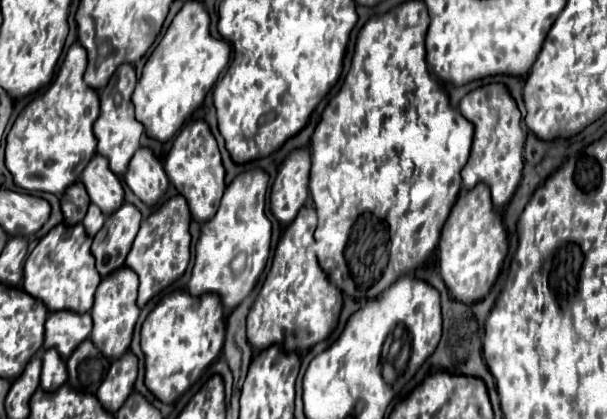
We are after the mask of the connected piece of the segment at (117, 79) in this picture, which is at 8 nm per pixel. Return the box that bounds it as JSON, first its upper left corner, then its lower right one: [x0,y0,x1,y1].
[94,63,144,175]

